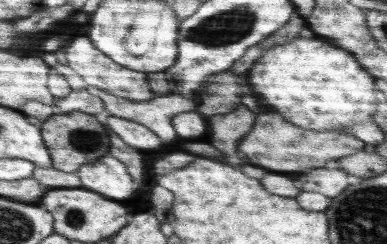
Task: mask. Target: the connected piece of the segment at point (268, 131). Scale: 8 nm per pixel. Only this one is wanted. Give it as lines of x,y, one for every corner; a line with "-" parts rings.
270,112
268,115
258,115
254,127
248,135
237,145
238,151
242,151
252,165
260,165
272,171
308,171
314,167
322,167
328,161
349,157
364,150
365,143
354,136
336,135
336,133
316,133
316,131
304,131
300,127
294,127
286,123
280,114

